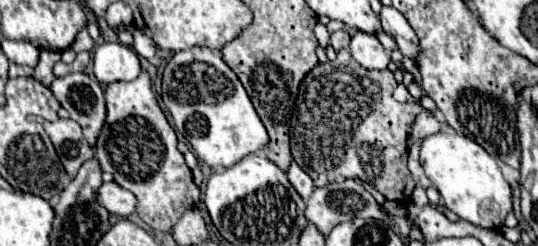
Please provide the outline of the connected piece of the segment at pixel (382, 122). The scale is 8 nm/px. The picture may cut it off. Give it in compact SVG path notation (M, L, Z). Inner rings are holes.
M341 49L333 61L319 63L305 75L291 117L291 155L293 161L311 175L315 187L325 187L333 181L359 179L375 187L387 201L409 203L415 185L407 169L407 135L413 129L415 117L423 113L423 107L419 103L395 101L395 87L397 81L389 69L369 71L351 57L349 49Z

